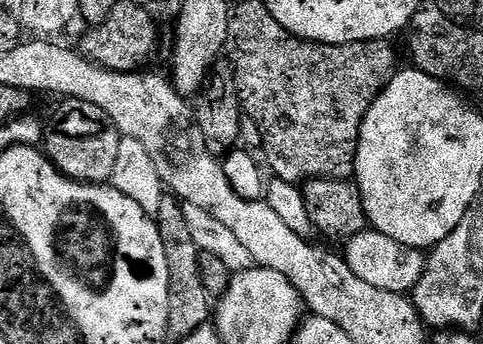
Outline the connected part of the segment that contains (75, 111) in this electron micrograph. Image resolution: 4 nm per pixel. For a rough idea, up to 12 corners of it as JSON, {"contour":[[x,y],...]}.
{"contour":[[65,99],[43,150],[69,179],[108,184],[123,138],[91,101]]}

